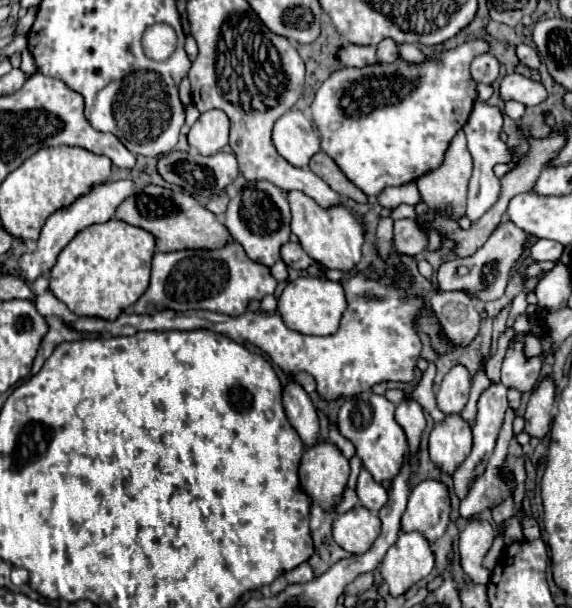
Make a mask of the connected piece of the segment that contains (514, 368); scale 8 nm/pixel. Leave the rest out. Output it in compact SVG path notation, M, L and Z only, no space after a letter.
M514 343L514 347L508 349L504 363L502 363L502 383L508 389L516 389L520 393L534 391L540 375L542 361L540 357L526 359L522 353L522 343Z

